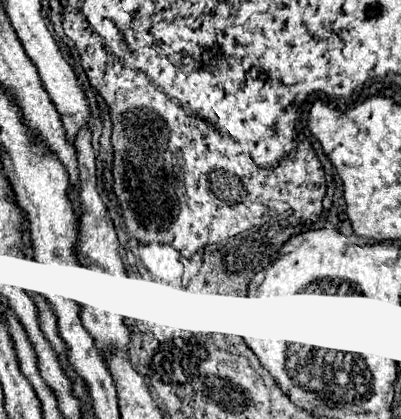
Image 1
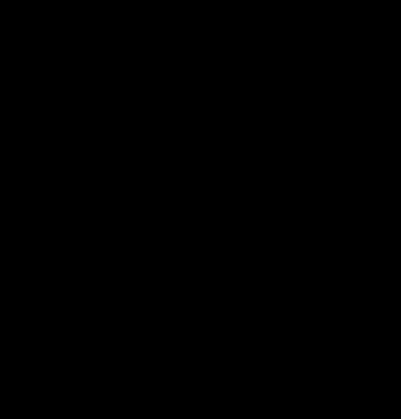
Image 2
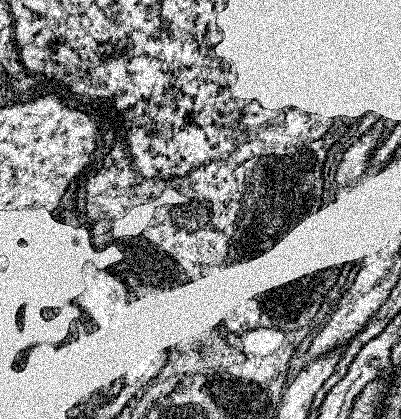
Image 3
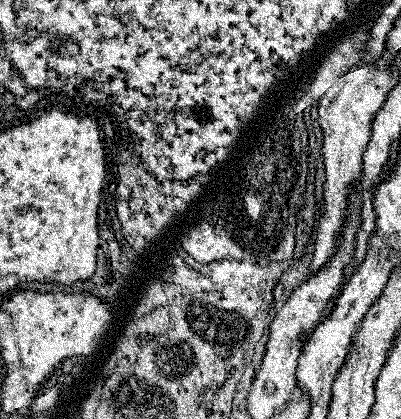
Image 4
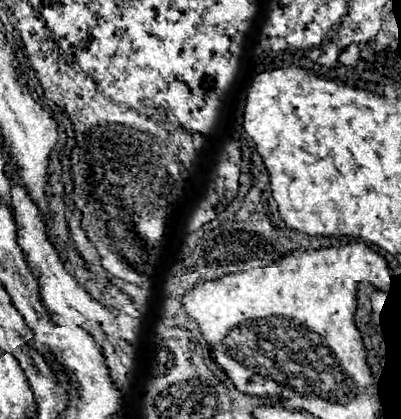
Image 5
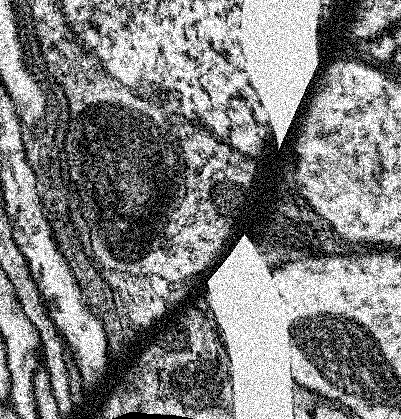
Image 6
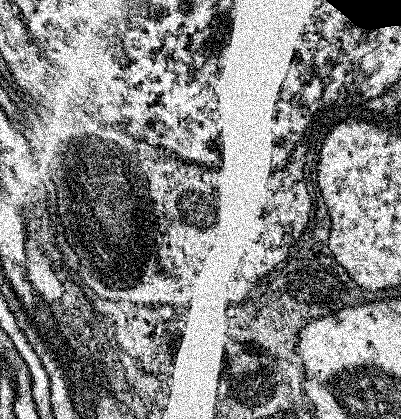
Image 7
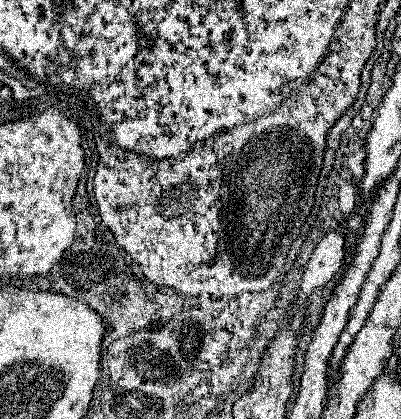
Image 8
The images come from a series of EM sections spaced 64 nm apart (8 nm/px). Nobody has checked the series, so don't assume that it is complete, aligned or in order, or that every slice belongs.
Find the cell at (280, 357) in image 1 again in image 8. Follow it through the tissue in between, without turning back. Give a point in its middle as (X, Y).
(28, 362)

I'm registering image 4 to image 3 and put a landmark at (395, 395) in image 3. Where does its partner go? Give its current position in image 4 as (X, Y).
(395, 326)

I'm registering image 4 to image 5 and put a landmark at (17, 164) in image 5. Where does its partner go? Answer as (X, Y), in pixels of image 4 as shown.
(358, 138)

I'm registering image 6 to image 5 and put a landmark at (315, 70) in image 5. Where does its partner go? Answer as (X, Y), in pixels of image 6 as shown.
(367, 61)

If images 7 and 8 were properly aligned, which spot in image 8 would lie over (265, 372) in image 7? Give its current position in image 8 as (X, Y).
(148, 352)

